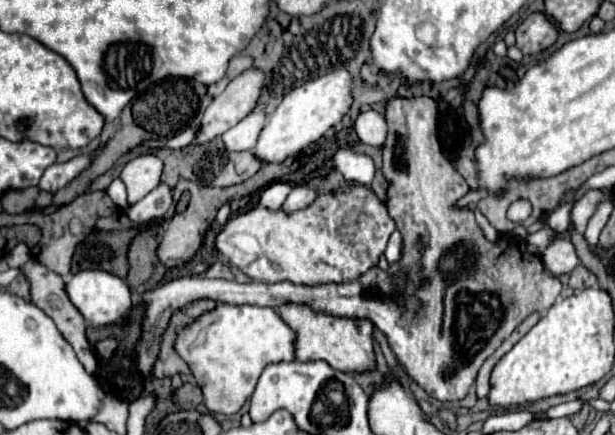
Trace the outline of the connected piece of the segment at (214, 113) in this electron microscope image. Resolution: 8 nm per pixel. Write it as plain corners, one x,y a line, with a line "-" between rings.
249,69
235,77
227,89
211,101
205,109
201,127
191,145
209,143
221,137
227,129
237,125
243,117
251,113
263,89
263,73
257,69

